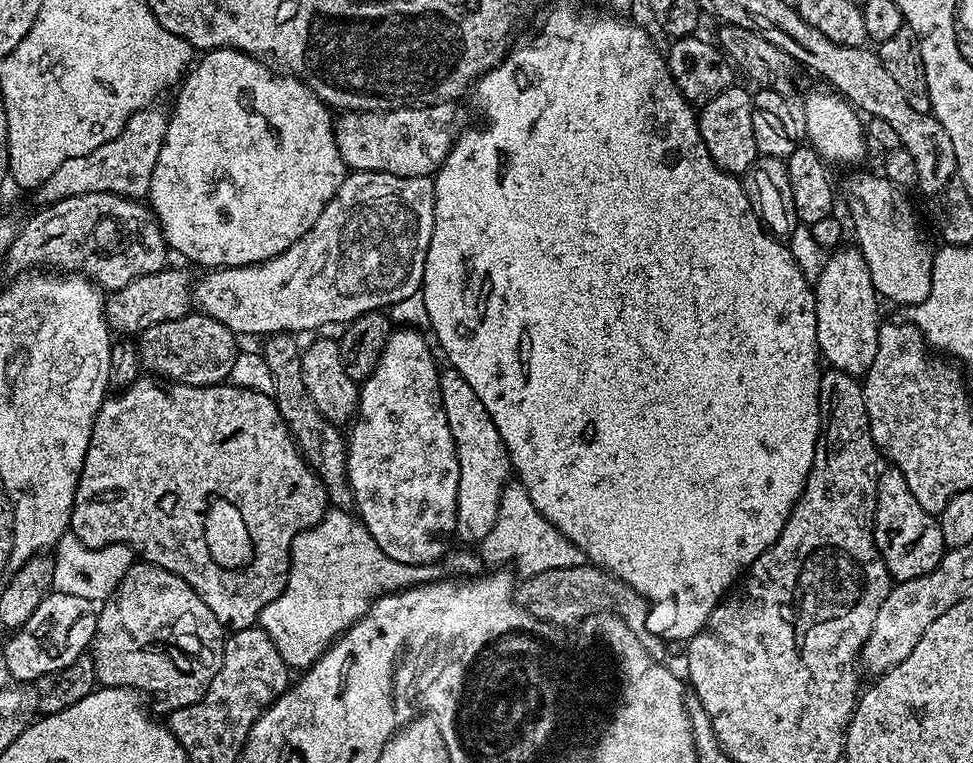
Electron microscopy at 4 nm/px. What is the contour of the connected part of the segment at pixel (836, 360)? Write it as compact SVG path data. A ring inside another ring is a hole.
M855 246L841 247L833 251L825 259L822 274L814 282L816 294L816 337L820 347L820 355L828 360L833 369L845 372L857 378L863 377L874 362L874 354L878 354L878 334L882 317L876 313L878 297L874 290L874 282L870 282L870 270L866 266L866 258L862 258L859 248Z

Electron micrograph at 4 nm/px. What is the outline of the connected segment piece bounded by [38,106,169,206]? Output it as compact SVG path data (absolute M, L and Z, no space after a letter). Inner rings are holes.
M160 106L144 108L135 112L126 122L126 126L110 142L98 146L98 150L90 150L90 154L78 158L66 158L50 178L46 178L38 189L40 204L47 206L62 198L70 198L78 194L94 194L109 192L119 196L127 196L130 200L143 201L150 190L150 178L154 174L154 162L158 162L158 150L162 150L162 142L166 138L169 113Z

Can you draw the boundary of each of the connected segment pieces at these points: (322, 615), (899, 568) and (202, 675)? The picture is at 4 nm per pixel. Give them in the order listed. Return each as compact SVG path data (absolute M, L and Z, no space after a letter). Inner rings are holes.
M329 510L306 532L316 536L316 540L294 538L286 586L274 602L264 607L258 621L289 669L311 668L335 640L369 612L380 596L437 579L435 567L394 562L390 554L382 554L378 542L351 511Z
M888 466L885 469L885 472L883 469L876 478L876 518L872 521L876 549L886 562L886 570L893 581L922 578L934 571L946 551L940 521L933 513L922 510L922 506L918 506L918 498L910 494L910 486L906 486L906 478L902 478L897 468Z
M136 562L133 563L130 570L126 570L122 582L116 587L116 591L107 600L103 601L102 607L99 609L96 617L96 633L90 645L90 655L94 662L97 681L103 687L131 688L145 697L147 697L146 695L153 696L158 703L165 704L165 709L171 710L173 708L185 708L191 704L196 704L204 697L206 690L214 682L214 678L222 666L225 639L226 629L218 622L218 618L214 618L214 610L210 610L210 606L206 606L206 602L202 602L200 595L186 581L178 578L178 574L174 574L165 568L159 568L157 564Z

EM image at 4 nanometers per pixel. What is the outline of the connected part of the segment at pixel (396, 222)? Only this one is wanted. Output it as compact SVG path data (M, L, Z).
M349 171L344 177L342 186L326 202L322 214L318 214L318 222L308 231L294 246L290 246L282 254L274 258L264 260L260 264L248 264L245 268L217 268L203 273L204 277L195 281L192 298L197 308L203 315L214 318L222 322L222 326L231 329L232 332L244 336L267 337L273 333L312 332L315 328L324 328L327 324L347 325L349 322L357 320L362 314L367 312L378 312L388 310L391 304L400 304L403 300L408 300L412 295L421 291L424 282L424 267L426 266L426 250L430 246L430 238L434 234L434 186L432 176L395 176L385 172L357 172Z

